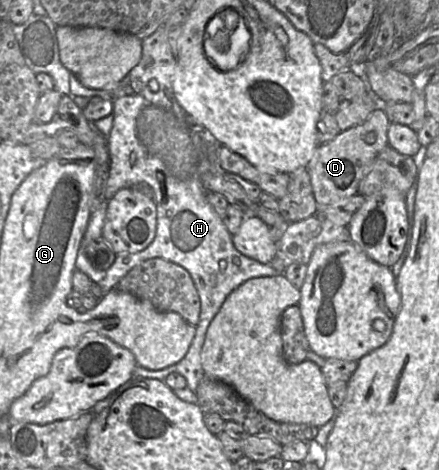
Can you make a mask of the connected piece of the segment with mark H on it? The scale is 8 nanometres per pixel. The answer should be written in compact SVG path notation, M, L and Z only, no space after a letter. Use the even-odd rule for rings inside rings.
M162 25L142 40L139 63L115 88L87 88L71 73L70 91L73 95L88 98L99 96L113 100L113 113L94 122L94 126L103 135L108 136L110 169L105 191L106 200L91 214L75 268L98 283L104 295L116 288L133 267L147 259L162 258L182 266L189 272L200 297L201 310L196 332L186 355L179 362L160 370L149 370L137 365L134 376L164 381L170 373L176 372L184 376L187 387L196 393L198 384L205 375L201 363L201 350L206 332L226 298L251 278L281 273L270 264L260 263L241 254L234 246L233 235L228 231L222 217L208 202L208 191L202 184L201 175L209 171L211 166L201 132L209 130L176 101L173 92L175 72L176 58L169 45L165 25ZM134 80L140 80L144 84L144 89L137 94L120 96L120 90ZM138 183L147 183L154 190L157 207L155 237L145 249L134 253L119 253L107 270L97 270L89 262L85 247L92 240L102 236L107 201L119 189L130 188Z

